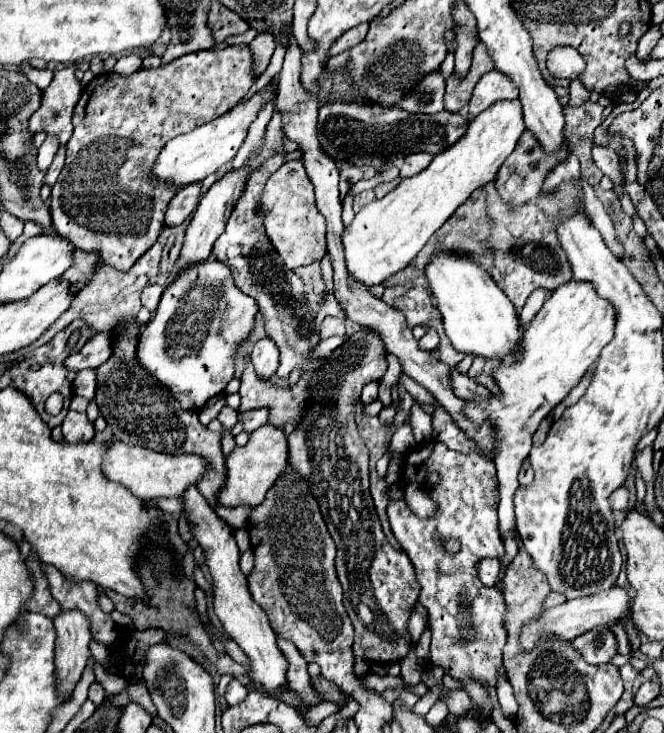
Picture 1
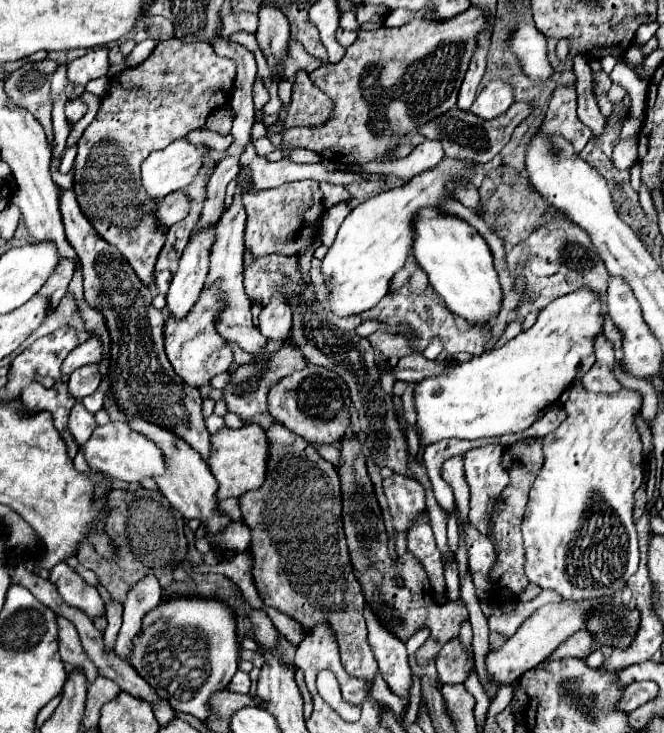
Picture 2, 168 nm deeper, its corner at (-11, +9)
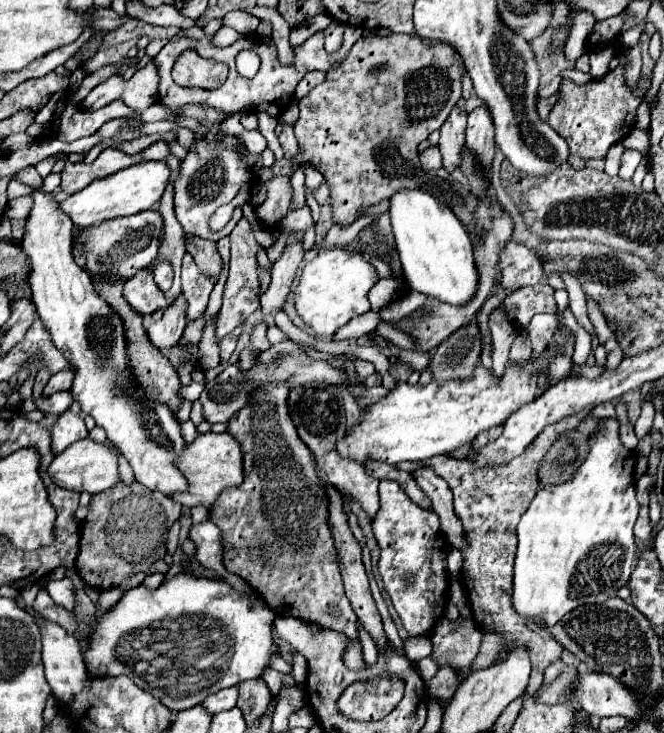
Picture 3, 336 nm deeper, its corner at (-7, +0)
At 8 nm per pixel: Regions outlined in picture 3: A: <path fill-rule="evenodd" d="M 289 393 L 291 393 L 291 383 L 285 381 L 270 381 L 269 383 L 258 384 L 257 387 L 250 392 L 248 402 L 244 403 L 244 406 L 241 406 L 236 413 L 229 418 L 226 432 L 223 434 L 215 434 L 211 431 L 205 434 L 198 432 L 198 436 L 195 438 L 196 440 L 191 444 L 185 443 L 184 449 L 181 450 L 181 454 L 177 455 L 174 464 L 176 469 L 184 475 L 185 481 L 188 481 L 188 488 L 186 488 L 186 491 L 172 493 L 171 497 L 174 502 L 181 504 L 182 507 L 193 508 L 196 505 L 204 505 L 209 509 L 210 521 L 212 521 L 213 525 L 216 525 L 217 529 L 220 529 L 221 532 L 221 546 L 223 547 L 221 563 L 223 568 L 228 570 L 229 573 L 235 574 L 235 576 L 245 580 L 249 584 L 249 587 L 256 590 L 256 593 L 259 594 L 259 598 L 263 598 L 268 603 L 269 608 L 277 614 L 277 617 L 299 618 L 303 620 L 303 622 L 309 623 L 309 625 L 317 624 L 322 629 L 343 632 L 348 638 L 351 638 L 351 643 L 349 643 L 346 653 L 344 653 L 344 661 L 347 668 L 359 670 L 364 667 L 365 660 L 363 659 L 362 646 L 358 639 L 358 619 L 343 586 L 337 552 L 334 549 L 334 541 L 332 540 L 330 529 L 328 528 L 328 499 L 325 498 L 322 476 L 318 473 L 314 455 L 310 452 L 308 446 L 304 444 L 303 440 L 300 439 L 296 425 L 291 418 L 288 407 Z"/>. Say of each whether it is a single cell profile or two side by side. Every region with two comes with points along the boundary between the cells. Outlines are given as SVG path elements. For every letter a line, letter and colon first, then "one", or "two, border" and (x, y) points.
A: two, border (226, 432), (239, 446), (243, 478), (236, 485), (226, 486), (209, 509)

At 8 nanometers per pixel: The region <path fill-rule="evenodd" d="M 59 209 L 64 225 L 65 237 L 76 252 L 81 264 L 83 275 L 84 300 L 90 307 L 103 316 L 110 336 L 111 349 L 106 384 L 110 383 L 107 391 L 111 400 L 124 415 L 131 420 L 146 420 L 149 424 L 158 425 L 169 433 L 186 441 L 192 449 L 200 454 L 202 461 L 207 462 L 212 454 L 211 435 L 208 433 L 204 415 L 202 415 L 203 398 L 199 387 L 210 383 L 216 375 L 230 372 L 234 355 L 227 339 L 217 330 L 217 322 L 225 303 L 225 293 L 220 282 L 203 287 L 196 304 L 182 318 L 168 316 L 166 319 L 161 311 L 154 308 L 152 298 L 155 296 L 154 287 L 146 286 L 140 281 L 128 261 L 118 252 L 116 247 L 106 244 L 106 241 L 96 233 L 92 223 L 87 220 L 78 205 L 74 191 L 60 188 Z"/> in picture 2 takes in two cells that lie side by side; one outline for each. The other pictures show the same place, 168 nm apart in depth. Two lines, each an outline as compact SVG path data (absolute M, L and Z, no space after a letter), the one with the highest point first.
M60 188L59 209L66 240L80 260L84 300L90 304L90 307L101 313L110 336L111 349L105 383L110 383L110 388L107 387L107 391L111 394L111 400L129 420L146 420L149 421L149 424L158 425L158 427L168 430L169 433L186 441L192 449L200 454L201 460L207 462L212 454L212 444L211 435L208 433L206 423L204 423L205 418L202 415L203 398L198 389L190 387L181 380L167 359L163 342L163 328L166 318L161 311L155 309L152 305L152 298L156 294L154 287L146 286L145 283L140 281L136 272L130 267L123 255L118 252L118 249L106 244L106 241L96 233L92 223L81 212L72 189Z
M220 282L203 287L196 304L188 314L182 318L168 316L163 328L164 350L168 361L175 373L185 384L199 389L210 383L216 375L230 372L234 355L227 339L217 330L217 322L225 303L225 293L222 292Z

